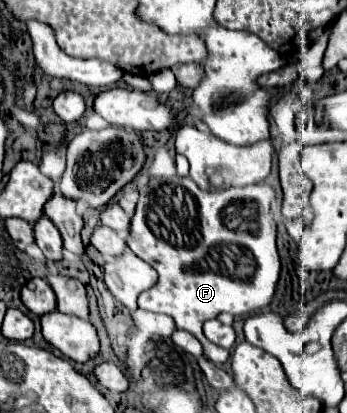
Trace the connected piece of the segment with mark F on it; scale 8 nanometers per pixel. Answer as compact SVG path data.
M150 177L148 185L140 187L140 199L132 217L130 235L126 239L128 247L132 247L138 257L142 257L158 271L156 285L138 297L138 307L172 317L178 329L190 331L202 343L206 359L224 365L230 353L204 337L202 323L206 319L214 319L222 311L242 315L266 307L272 301L280 277L280 257L276 251L276 221L270 211L270 205L276 199L276 191L268 183L230 187L220 191L202 191L190 177L170 177L164 183L170 187L158 187L160 179Z

